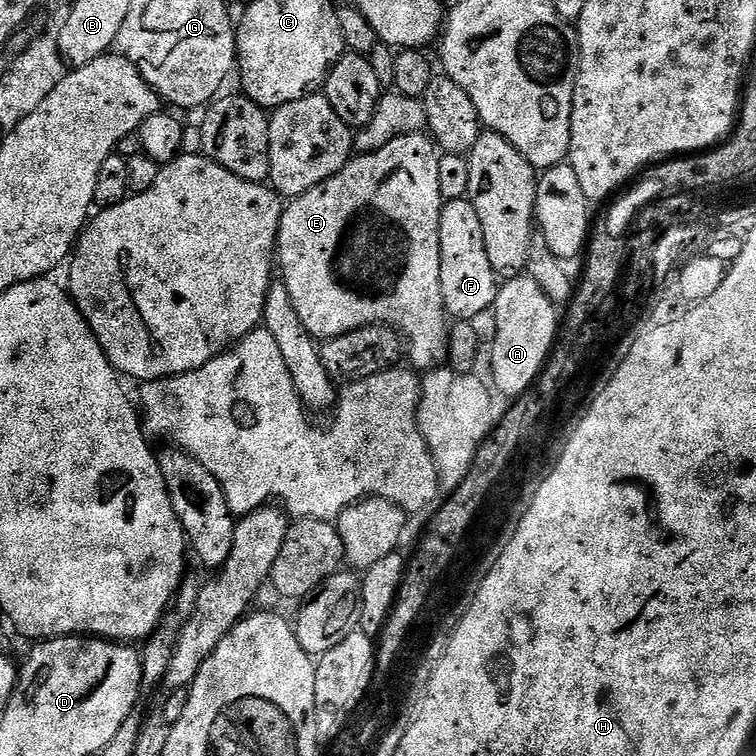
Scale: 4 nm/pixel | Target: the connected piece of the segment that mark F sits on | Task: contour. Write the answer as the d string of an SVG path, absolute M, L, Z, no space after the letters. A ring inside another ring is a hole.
M468 199L449 200L441 207L438 222L440 243L440 289L445 313L457 321L475 321L489 311L496 302L498 274L486 258L484 239L478 214Z

